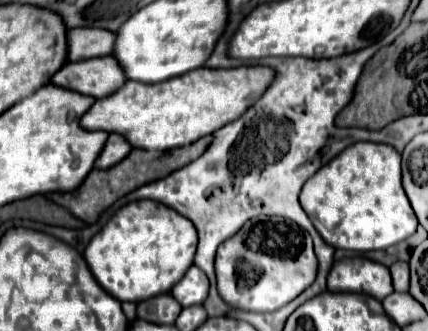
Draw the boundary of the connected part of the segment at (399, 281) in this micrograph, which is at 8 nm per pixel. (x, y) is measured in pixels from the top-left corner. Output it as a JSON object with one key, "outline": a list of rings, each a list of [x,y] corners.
{"outline":[[[395,261],[389,269],[391,269],[395,291],[407,291],[409,289],[409,263]]]}

